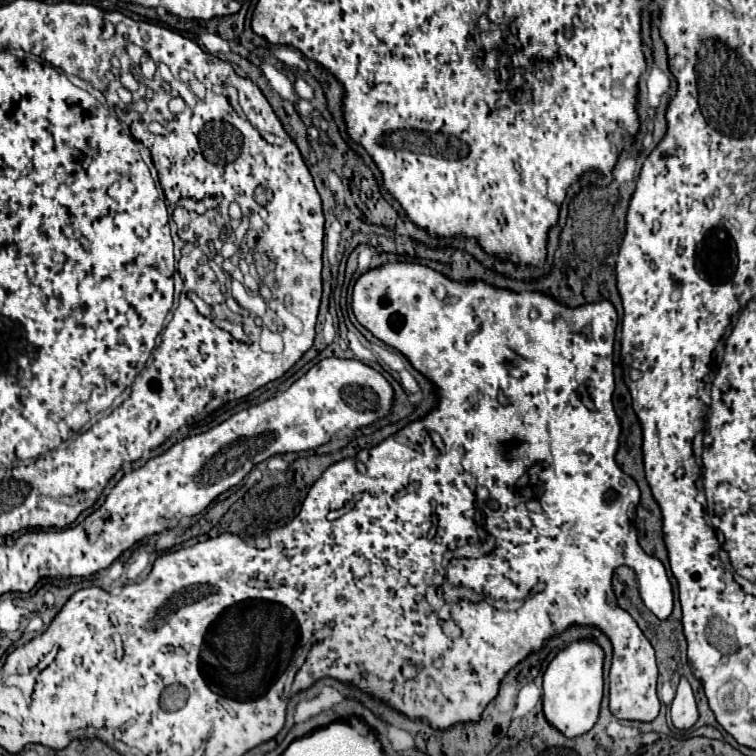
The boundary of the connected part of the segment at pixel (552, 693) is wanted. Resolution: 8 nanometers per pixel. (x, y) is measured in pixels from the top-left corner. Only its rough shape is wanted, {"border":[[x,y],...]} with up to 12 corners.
{"border":[[576,641],[544,673],[542,709],[564,737],[594,727],[604,651]]}

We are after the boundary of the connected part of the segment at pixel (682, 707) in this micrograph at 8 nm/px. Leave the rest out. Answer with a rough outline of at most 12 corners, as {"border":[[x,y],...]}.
{"border":[[680,679],[670,715],[674,727],[688,731],[698,721],[692,687]]}

